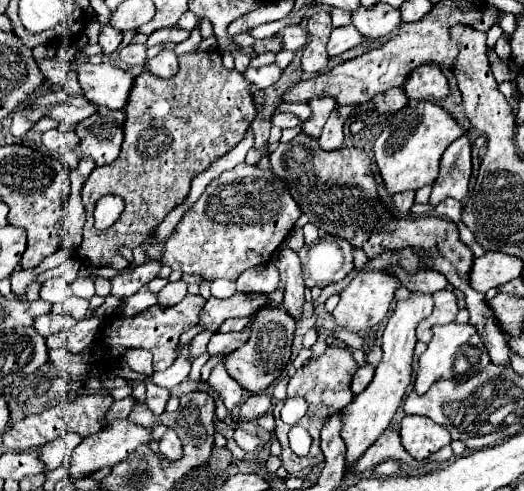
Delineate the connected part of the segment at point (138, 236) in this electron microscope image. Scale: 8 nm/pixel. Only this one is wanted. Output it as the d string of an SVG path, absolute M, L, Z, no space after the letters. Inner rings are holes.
M217 50L183 54L179 72L169 80L143 72L135 78L123 110L125 140L121 154L111 164L95 166L81 190L87 222L83 242L77 248L77 256L87 258L91 264L119 270L127 268L127 260L117 248L127 246L133 250L145 242L167 212L187 198L193 176L241 142L257 112L250 82L235 69L227 70ZM105 194L121 196L125 210L111 228L101 232L93 226L93 210Z

